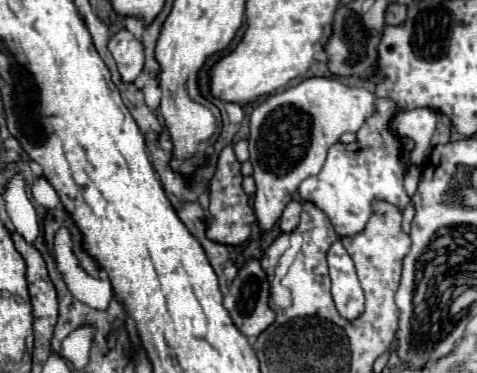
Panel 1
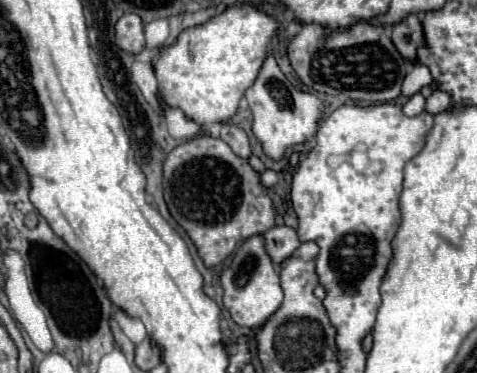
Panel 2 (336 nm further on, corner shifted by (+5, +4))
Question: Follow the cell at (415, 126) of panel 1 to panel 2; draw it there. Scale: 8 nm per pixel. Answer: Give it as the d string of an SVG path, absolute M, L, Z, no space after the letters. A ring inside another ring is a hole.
M439 89L433 91L433 95L427 99L427 105L425 105L425 109L431 115L437 115L437 113L449 109L449 107L451 107L451 95L445 93L445 91L439 91Z

